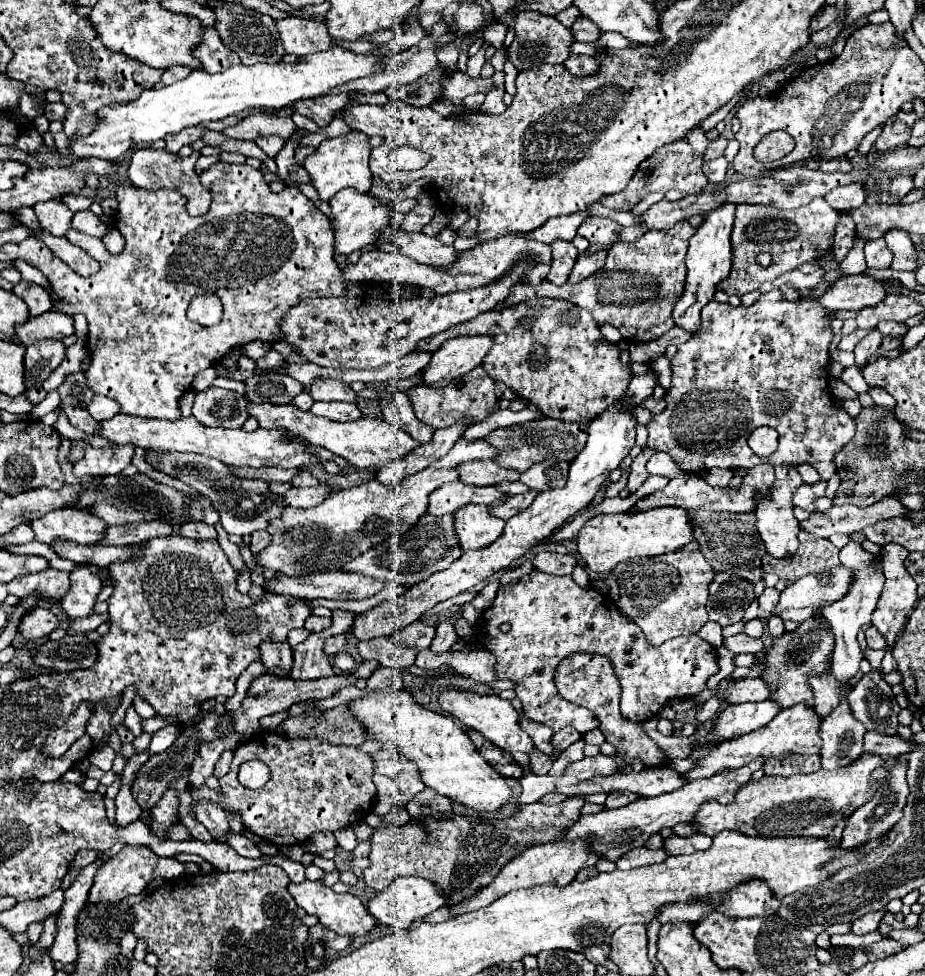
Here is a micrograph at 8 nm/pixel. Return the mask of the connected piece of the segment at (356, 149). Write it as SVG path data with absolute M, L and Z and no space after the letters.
M351 132L349 136L331 138L319 144L319 148L305 158L303 168L309 172L313 188L319 192L321 202L327 202L333 194L337 194L343 188L355 188L357 192L369 192L371 188L371 170L369 170L369 154L371 146L367 142L365 134Z

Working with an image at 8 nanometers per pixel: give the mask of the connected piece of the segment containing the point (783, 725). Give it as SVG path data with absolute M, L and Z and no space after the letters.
M795 704L787 710L781 710L767 726L763 726L763 730L755 730L755 734L745 734L743 738L735 738L731 742L721 742L707 756L699 758L691 770L681 774L681 778L687 782L699 780L699 778L711 778L723 770L741 768L759 756L765 760L767 758L783 760L789 754L819 754L821 752L821 748L819 748L819 724L821 724L821 718L817 718L813 708L807 708L803 704Z

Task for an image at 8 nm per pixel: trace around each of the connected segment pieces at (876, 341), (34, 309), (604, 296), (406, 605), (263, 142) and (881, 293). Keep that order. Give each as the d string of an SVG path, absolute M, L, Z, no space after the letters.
M875 328L875 330L871 330L861 342L859 342L859 346L855 348L855 364L857 366L863 366L863 362L867 362L873 354L875 354L875 350L881 346L881 332Z
M21 280L19 284L15 284L13 292L15 292L19 298L25 300L31 316L39 316L39 314L43 314L43 312L47 312L47 310L53 308L53 302L51 302L49 294L47 294L41 286L37 286L37 284L33 284L33 282Z
M677 222L669 230L651 230L635 242L619 242L609 248L607 262L603 270L591 274L591 278L579 284L555 286L551 282L543 282L539 286L513 286L511 294L495 306L495 310L527 302L539 296L569 300L581 308L587 308L597 324L615 326L623 340L627 342L649 342L663 336L675 324L671 322L671 310L683 294L685 282L685 254L687 242L695 234L695 228L689 222Z
M649 370L641 376L633 376L625 394L615 404L611 404L603 414L599 414L599 418L595 418L589 424L587 444L585 444L583 452L571 462L569 480L567 480L565 488L545 490L545 492L537 494L529 508L525 508L523 512L519 512L507 520L503 536L497 538L491 546L465 552L447 570L431 574L427 580L411 586L405 594L401 594L393 600L385 600L383 604L375 606L363 614L357 614L353 620L353 626L351 626L353 638L371 640L371 638L379 638L379 636L391 636L393 632L401 630L403 626L409 626L411 622L419 620L435 604L449 600L465 590L471 590L473 586L481 584L495 572L509 568L515 560L519 560L523 554L527 554L533 546L545 542L553 534L553 530L561 528L571 516L575 516L579 510L587 508L591 504L591 500L595 498L595 494L599 492L599 488L603 486L603 482L609 478L609 472L619 468L619 464L623 462L623 458L629 454L631 446L635 444L637 422L631 416L631 412L633 412L633 408L641 406L643 400L651 398L657 384L659 384L659 378L657 378L655 370Z
M271 136L271 138L257 138L255 144L257 144L257 146L259 146L267 156L275 158L275 156L279 154L279 150L283 148L285 140L283 140L283 138L275 138L275 136Z
M867 274L847 276L839 280L827 294L819 300L821 304L835 312L835 310L863 310L867 306L879 304L887 296L887 284L883 280L871 278Z

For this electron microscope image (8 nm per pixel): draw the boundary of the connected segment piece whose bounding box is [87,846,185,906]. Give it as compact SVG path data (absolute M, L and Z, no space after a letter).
M125 846L117 856L109 858L103 862L93 878L93 886L89 890L87 906L97 906L97 904L117 904L119 900L131 896L131 894L141 894L143 888L155 880L155 878L179 878L185 874L185 866L177 862L175 858L159 858L153 854L149 848L143 846Z

